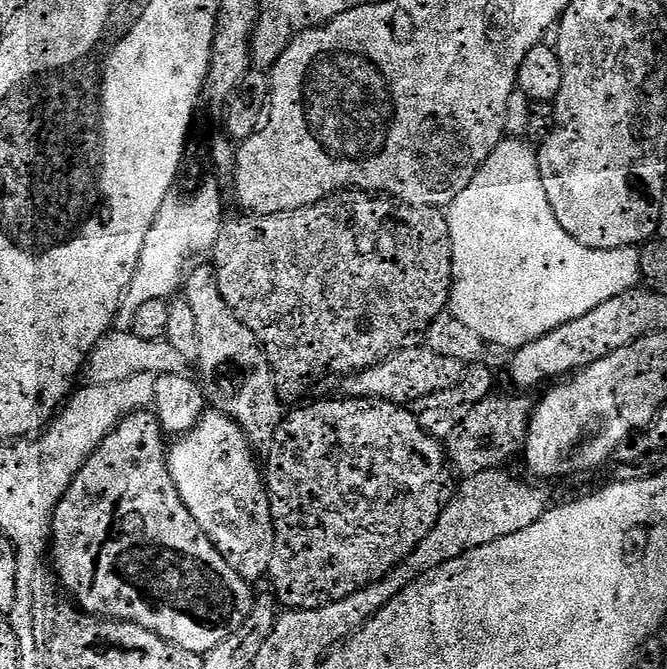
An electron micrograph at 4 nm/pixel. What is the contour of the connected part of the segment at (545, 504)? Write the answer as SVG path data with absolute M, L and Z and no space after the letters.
M493 466L487 468L485 472L475 472L472 476L464 476L460 480L464 485L464 492L455 489L451 493L451 497L456 500L456 504L449 502L452 508L447 504L443 505L441 514L436 519L436 524L427 529L424 541L417 546L412 552L412 557L401 566L400 569L395 569L391 573L392 577L399 582L401 586L408 586L413 583L418 577L421 577L425 572L431 571L442 560L452 560L455 556L460 556L464 552L469 552L471 548L478 546L486 546L490 542L494 542L503 536L514 534L518 530L524 530L532 524L536 524L538 518L542 518L545 512L550 507L550 501L543 496L536 488L531 488L528 484L522 484L520 481L515 480L508 472L499 472L499 467Z

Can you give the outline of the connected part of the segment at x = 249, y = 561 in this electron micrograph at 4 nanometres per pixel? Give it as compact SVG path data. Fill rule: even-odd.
M212 410L201 416L189 432L181 435L177 444L167 449L168 472L179 499L188 507L191 519L200 525L203 535L212 539L212 545L226 558L226 562L244 580L255 582L269 571L269 560L275 546L275 530L272 525L272 507L268 501L262 472L256 469L256 460L248 450L243 432L230 417Z

